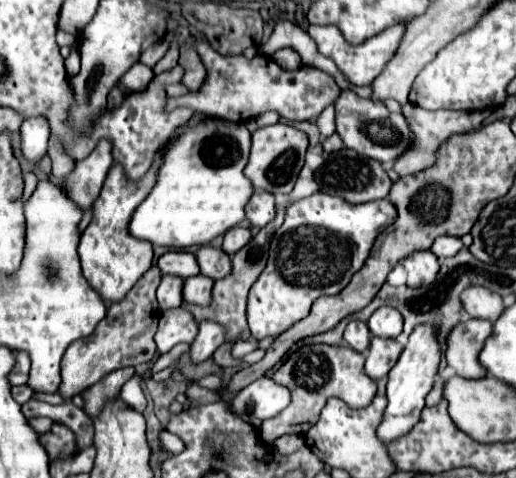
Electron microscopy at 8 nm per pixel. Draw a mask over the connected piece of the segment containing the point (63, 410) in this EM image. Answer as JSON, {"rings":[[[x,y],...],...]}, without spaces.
{"rings":[[[45,405],[45,417],[69,427],[75,433],[75,443],[77,443],[79,451],[87,449],[93,443],[91,417],[83,409],[79,409],[75,405],[57,405],[57,407]]]}

